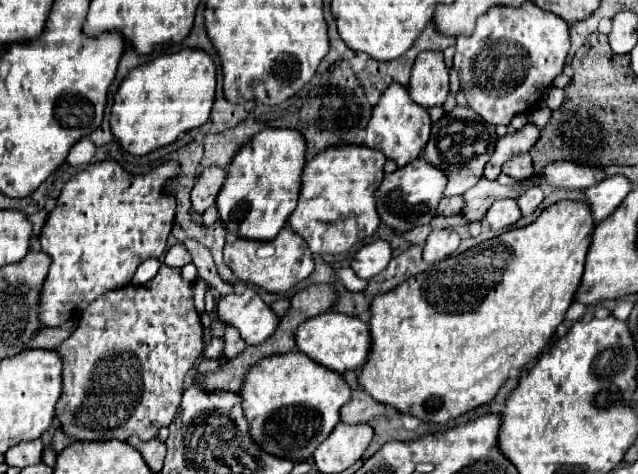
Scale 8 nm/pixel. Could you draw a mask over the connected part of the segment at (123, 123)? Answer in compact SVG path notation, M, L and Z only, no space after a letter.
M184 48L176 54L158 56L134 68L122 80L110 110L110 130L128 154L150 154L156 148L172 144L182 132L202 126L210 116L214 90L216 66L206 52Z

